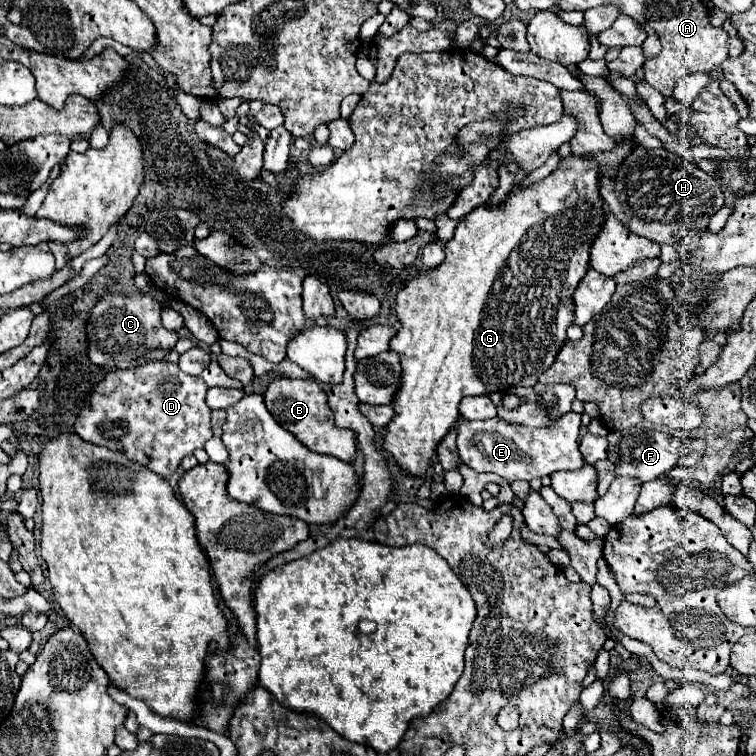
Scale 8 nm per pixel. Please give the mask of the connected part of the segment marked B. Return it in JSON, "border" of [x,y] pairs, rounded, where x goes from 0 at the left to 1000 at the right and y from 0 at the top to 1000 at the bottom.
{"border":[[[362,501],[349,517],[349,533],[360,552],[394,583],[399,583],[410,597],[439,602],[458,612],[463,612],[471,604],[471,573],[463,567],[444,565],[442,546],[437,544],[431,530],[431,520],[413,501]]]}

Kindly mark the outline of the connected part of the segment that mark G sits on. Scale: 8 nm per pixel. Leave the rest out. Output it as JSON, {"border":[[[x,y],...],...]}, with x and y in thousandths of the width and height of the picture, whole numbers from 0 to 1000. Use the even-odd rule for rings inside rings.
{"border":[[[823,184],[815,189],[815,194],[807,202],[783,202],[775,208],[746,208],[741,213],[741,221],[735,226],[730,226],[722,237],[696,247],[696,250],[685,250],[680,247],[672,255],[672,263],[664,271],[638,271],[630,274],[627,279],[622,279],[603,300],[603,308],[598,313],[598,319],[590,321],[590,343],[574,353],[574,356],[563,356],[558,361],[553,361],[548,369],[540,372],[537,382],[529,382],[524,390],[524,422],[529,425],[529,435],[521,443],[521,448],[516,451],[516,464],[526,467],[529,480],[532,480],[532,507],[526,512],[526,517],[521,520],[521,530],[516,533],[521,538],[521,554],[516,554],[516,560],[511,562],[511,575],[508,575],[508,586],[505,591],[519,602],[519,607],[545,631],[561,631],[566,618],[571,615],[571,604],[577,599],[579,586],[590,578],[590,573],[595,567],[603,565],[606,557],[606,536],[611,530],[611,525],[619,522],[648,522],[653,517],[664,517],[669,520],[672,515],[680,512],[704,512],[706,507],[712,507],[712,496],[717,496],[717,491],[728,488],[728,483],[733,480],[738,464],[743,462],[746,451],[749,451],[749,435],[751,430],[759,425],[759,396],[757,388],[765,380],[767,369],[775,364],[778,358],[778,348],[780,348],[780,327],[786,321],[786,316],[791,313],[791,306],[799,295],[799,266],[794,261],[794,234],[810,234],[810,229],[817,226],[820,216],[833,205],[833,200],[839,197],[839,187]]]}

